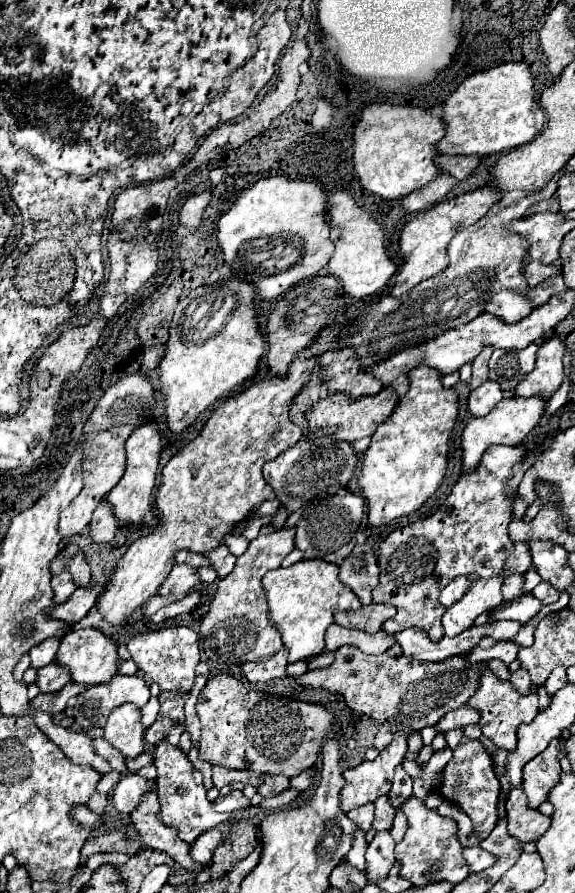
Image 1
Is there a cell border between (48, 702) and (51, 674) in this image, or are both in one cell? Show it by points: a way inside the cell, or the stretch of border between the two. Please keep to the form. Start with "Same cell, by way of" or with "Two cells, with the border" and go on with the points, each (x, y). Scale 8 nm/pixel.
Two cells, with the border (41, 692), (57, 693), (60, 689), (63, 689), (66, 685), (69, 685), (73, 682)

